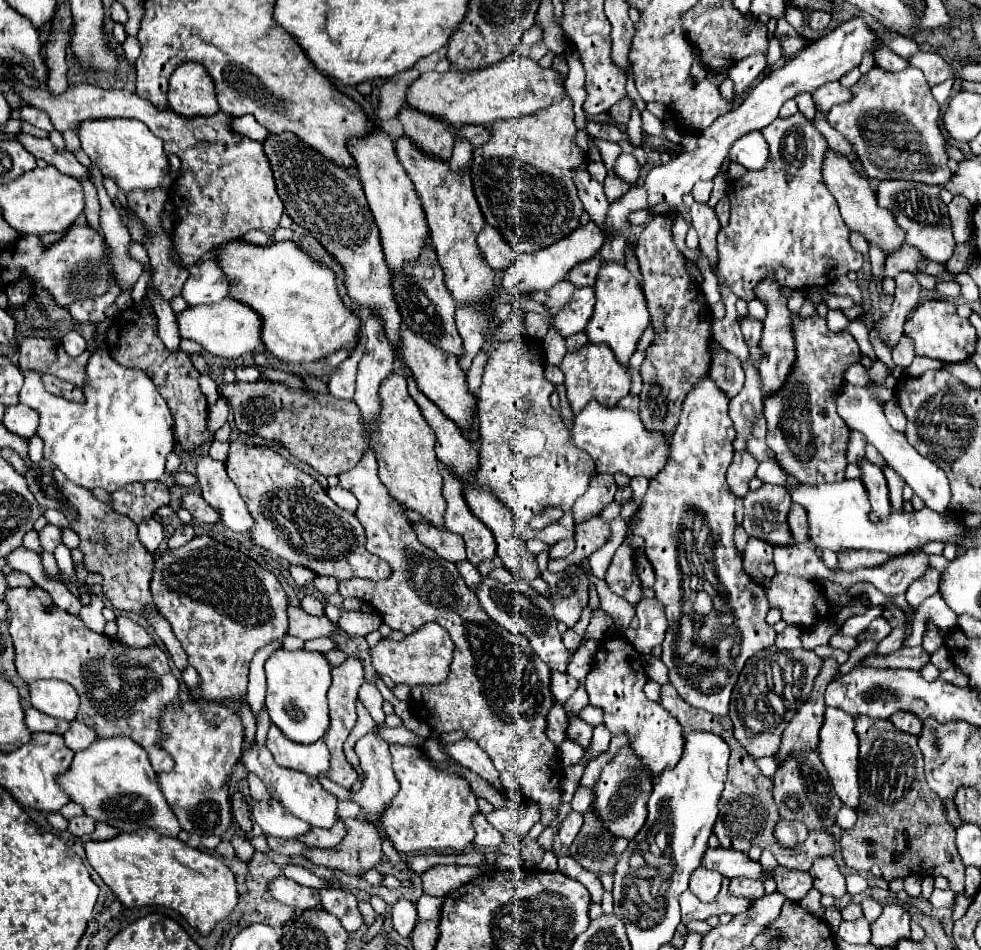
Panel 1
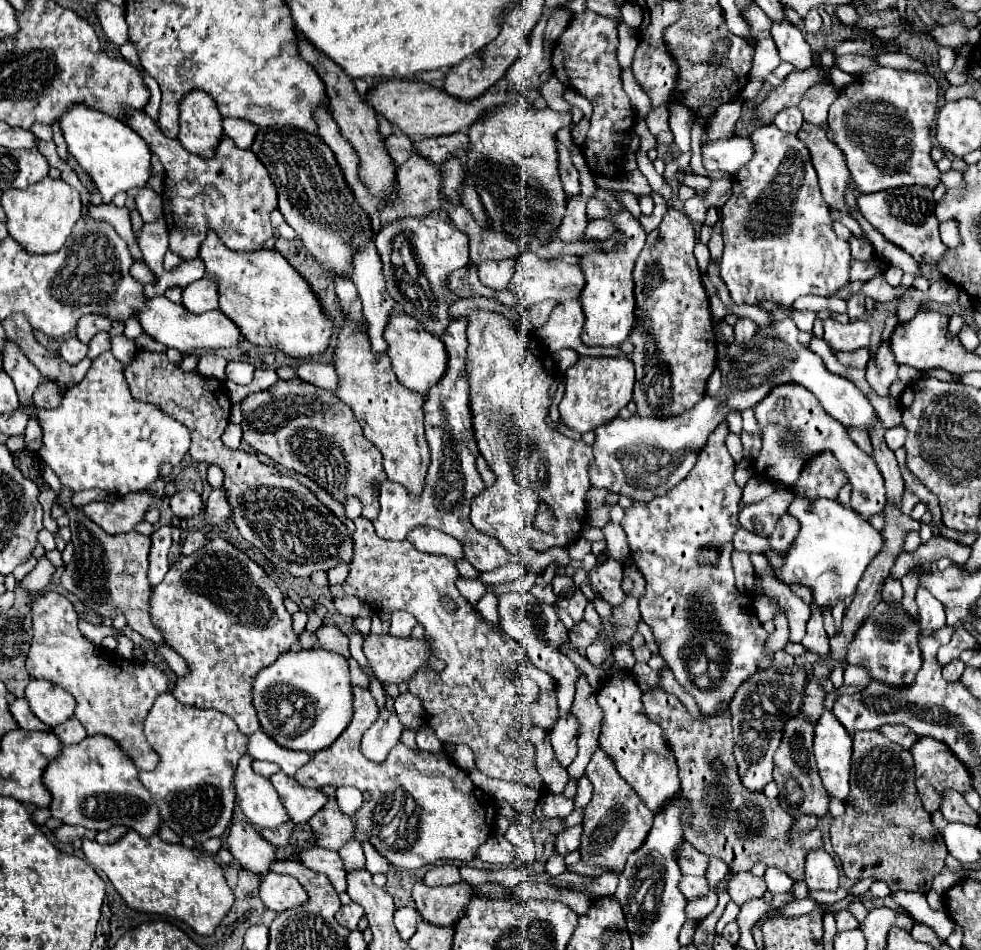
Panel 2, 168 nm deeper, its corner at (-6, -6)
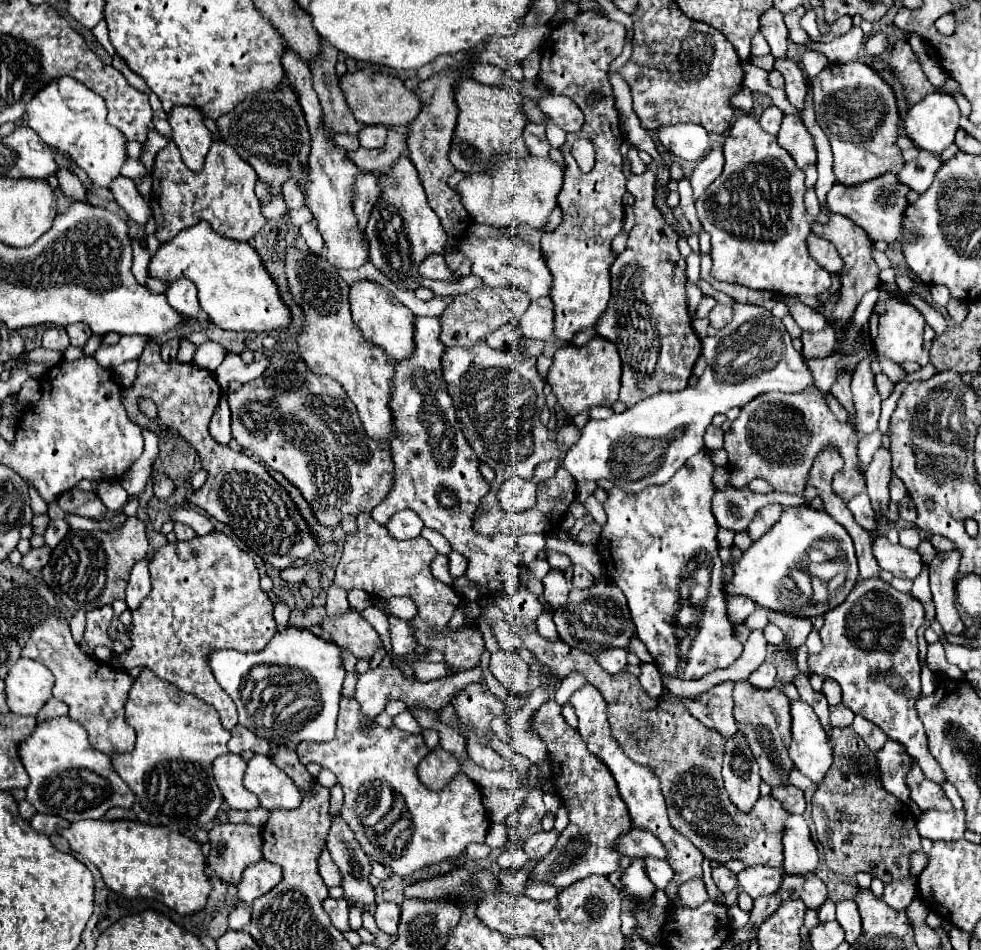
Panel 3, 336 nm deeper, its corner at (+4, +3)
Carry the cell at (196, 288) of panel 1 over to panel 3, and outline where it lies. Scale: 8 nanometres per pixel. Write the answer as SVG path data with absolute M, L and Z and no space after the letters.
M176 279L166 291L168 303L182 315L186 317L196 317L200 313L200 303L198 303L198 293L192 281L188 279Z

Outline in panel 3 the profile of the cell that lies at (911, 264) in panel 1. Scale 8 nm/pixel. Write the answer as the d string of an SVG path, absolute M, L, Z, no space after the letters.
M812 233L812 235L808 237L808 249L810 249L812 257L814 257L824 269L828 269L830 273L840 273L842 261L840 261L840 255L836 253L836 247L834 247L830 241L826 241L826 239L822 239L822 237L818 237L818 235Z

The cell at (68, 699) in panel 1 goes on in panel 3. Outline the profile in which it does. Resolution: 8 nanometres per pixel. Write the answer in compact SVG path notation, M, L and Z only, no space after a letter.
M18 659L6 677L6 697L8 707L14 715L32 715L48 703L52 697L54 677L38 661Z

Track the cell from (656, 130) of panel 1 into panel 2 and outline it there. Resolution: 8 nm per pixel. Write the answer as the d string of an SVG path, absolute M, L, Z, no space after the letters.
M624 68L622 70L622 84L624 84L624 90L636 110L636 114L640 118L644 118L648 112L650 112L650 98L646 98L640 90L640 86L634 82L634 76L632 76L632 70L630 68Z

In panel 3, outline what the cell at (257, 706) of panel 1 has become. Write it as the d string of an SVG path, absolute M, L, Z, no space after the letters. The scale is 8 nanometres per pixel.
M226 753L218 757L214 763L214 779L228 801L230 809L238 811L252 811L260 807L260 801L256 801L254 793L248 793L244 789L244 773L246 773L246 761L236 753Z

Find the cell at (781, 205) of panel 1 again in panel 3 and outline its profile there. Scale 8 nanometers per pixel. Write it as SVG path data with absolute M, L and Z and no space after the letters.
M740 115L728 131L724 143L724 171L696 201L696 213L702 227L712 235L712 277L718 281L740 283L750 289L768 289L780 295L812 295L826 293L832 285L832 275L816 265L816 259L808 253L806 239L810 235L812 217L804 205L804 173L796 167L790 153L782 149L774 135L764 133L760 123L752 115Z

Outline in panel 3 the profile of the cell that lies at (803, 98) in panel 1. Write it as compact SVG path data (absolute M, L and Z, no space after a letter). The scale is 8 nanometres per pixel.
M786 115L778 131L778 143L792 155L800 169L816 165L816 147L814 139L804 127L802 119L796 115Z

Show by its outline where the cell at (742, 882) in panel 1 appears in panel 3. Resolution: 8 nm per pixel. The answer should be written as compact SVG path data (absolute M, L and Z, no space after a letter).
M720 865L712 871L712 879L716 883L716 887L722 891L722 893L728 893L736 887L736 873L732 873L728 867Z

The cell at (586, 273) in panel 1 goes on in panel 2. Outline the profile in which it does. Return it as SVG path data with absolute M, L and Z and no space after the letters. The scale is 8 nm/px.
M524 250L520 256L516 256L516 272L508 284L508 290L512 290L516 294L516 298L522 306L530 306L530 304L536 304L542 300L556 300L556 302L574 300L574 298L578 298L582 286L584 286L584 278L576 264L570 264L564 258L542 260L536 252Z

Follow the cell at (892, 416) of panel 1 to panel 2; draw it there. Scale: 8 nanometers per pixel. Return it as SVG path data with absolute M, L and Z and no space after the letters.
M902 426L886 430L886 446L888 446L890 450L896 450L896 448L904 446L904 438L906 438L904 434L906 434L906 432L904 432L904 428L902 428Z

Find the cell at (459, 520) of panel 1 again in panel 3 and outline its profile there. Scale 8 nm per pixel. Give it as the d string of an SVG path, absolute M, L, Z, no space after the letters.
M418 317L414 321L416 327L416 351L410 359L396 363L396 375L394 375L394 393L390 407L394 411L394 427L396 427L396 437L392 439L392 461L394 461L394 483L388 493L388 497L378 503L372 511L372 519L380 525L386 525L390 517L396 511L402 509L412 509L426 527L442 533L454 551L464 555L468 559L468 569L466 577L474 583L480 585L480 593L486 595L490 593L488 581L500 573L502 563L508 559L508 555L516 547L516 539L510 535L494 535L494 537L482 537L474 533L472 529L472 513L478 509L480 499L490 491L490 485L484 481L484 477L478 471L480 459L476 453L470 449L468 441L462 435L462 429L458 427L456 421L456 411L452 405L452 399L448 397L448 391L444 389L444 379L442 379L442 355L444 355L444 343L440 341L440 319L438 317Z

